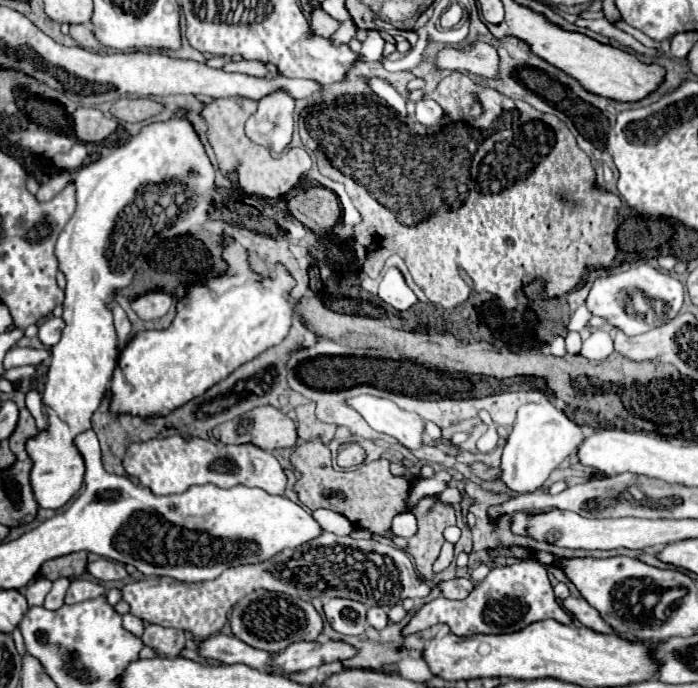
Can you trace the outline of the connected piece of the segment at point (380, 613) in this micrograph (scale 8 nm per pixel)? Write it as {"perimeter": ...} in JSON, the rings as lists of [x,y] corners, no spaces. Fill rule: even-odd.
{"perimeter":[[[369,607],[367,611],[367,621],[375,627],[375,629],[383,629],[389,619],[387,619],[387,611],[383,607]]]}

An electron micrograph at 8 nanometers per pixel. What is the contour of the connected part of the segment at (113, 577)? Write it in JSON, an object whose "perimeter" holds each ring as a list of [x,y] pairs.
{"perimeter":[[[111,559],[91,561],[91,563],[87,563],[87,571],[95,579],[101,579],[101,581],[119,581],[119,579],[127,577],[125,567],[121,563],[117,563],[117,561],[111,561]]]}

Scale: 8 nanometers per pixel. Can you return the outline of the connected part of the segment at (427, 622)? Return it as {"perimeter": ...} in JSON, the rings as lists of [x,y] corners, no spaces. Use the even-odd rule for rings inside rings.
{"perimeter":[[[519,561],[507,567],[495,567],[491,573],[481,581],[475,583],[475,589],[463,601],[451,601],[445,597],[437,597],[425,603],[411,621],[403,627],[403,635],[413,635],[417,631],[429,629],[437,623],[449,625],[453,635],[501,635],[501,633],[515,633],[525,629],[527,625],[543,619],[555,619],[563,625],[571,625],[573,617],[567,613],[553,593],[553,585],[549,581],[549,573],[543,565],[535,561]]]}

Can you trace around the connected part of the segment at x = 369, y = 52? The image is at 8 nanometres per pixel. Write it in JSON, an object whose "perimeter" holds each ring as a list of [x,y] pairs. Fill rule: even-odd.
{"perimeter":[[[367,31],[367,41],[363,43],[361,51],[359,51],[359,59],[361,61],[379,61],[381,53],[383,53],[385,41],[381,39],[379,31]]]}

